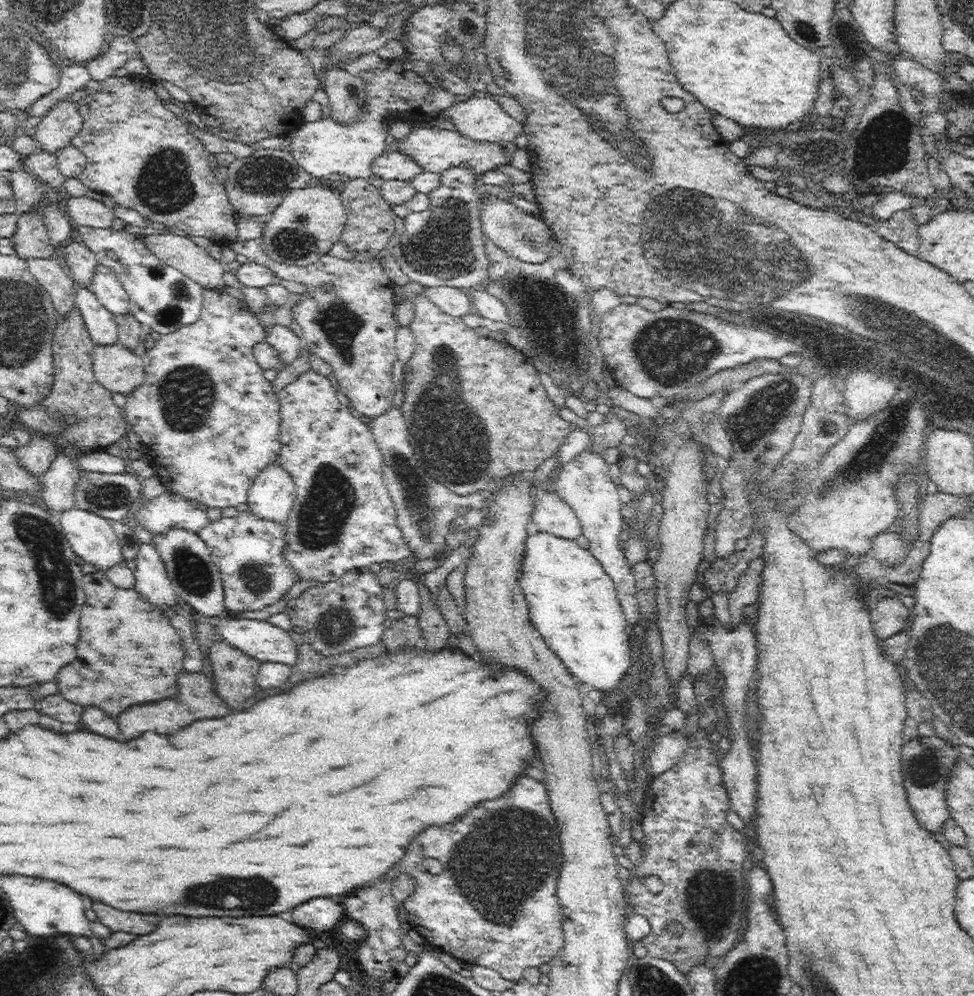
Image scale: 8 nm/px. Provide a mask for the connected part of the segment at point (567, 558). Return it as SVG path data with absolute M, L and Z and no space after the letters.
M538 531L528 535L525 542L522 563L521 587L525 594L529 617L542 634L544 642L558 654L558 658L568 666L572 676L584 682L584 688L612 690L618 686L626 671L632 666L629 633L626 620L616 598L616 589L604 567L588 549L583 549L576 541Z

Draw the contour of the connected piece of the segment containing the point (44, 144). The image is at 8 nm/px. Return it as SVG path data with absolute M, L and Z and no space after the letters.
M69 97L57 102L36 126L33 134L41 144L41 150L56 154L71 143L72 137L83 127L78 105Z

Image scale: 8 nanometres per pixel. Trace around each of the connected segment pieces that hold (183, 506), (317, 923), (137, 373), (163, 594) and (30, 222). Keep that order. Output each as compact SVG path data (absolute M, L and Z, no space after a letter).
M168 489L144 502L134 518L153 535L162 534L173 527L197 533L210 522L206 511L193 507L190 499Z
M312 898L292 910L296 924L320 931L337 931L339 924L346 918L342 904L332 898Z
M117 342L95 345L93 372L95 380L110 393L131 394L145 378L141 351L132 351Z
M142 543L135 558L134 588L146 603L152 603L160 611L171 615L178 596L167 575L164 561L154 543Z
M26 212L19 215L17 229L11 240L15 247L15 254L20 259L50 259L55 257L56 248L52 245L42 218L42 212L38 214Z

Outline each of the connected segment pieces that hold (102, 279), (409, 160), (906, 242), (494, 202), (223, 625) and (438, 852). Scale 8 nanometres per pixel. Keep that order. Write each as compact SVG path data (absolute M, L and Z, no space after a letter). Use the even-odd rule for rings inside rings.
M98 264L88 288L94 292L100 304L115 316L130 313L128 293L110 268Z
M386 148L382 156L375 158L370 170L374 176L380 176L386 181L392 179L410 181L423 171L414 157L392 148Z
M910 208L898 210L894 212L892 218L878 220L874 226L881 238L893 242L906 253L918 257L920 236Z
M498 197L482 198L480 220L483 234L504 253L531 264L544 263L550 257L550 239L553 238L551 228L530 213L520 210L510 200Z
M232 615L211 616L207 621L215 628L215 632L226 643L238 648L238 650L250 655L261 663L275 662L287 664L291 667L297 660L297 645L290 637L290 632L268 622L256 619L237 619Z
M529 772L520 775L507 794L482 804L478 802L454 824L426 828L402 858L402 868L416 880L414 892L403 902L411 928L418 931L432 948L450 953L460 962L496 970L506 980L518 980L526 968L549 963L565 945L556 896L558 876L565 859L555 818L542 778ZM426 858L438 858L444 874L428 876L422 866Z

